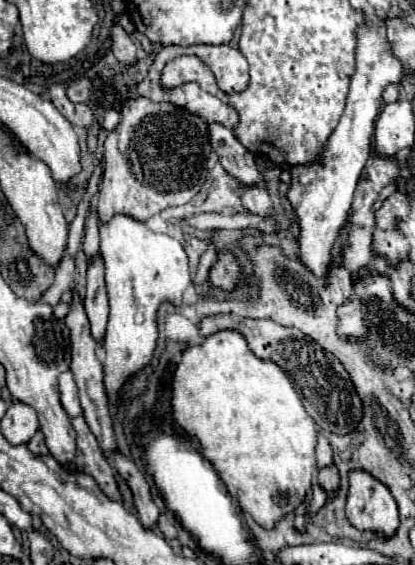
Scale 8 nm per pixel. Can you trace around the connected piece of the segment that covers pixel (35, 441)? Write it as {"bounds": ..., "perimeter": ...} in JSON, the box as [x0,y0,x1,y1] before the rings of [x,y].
{"bounds":[28,430,49,455],"perimeter":[[[40,430],[30,438],[30,442],[28,442],[28,448],[34,452],[36,455],[47,455],[49,451],[45,445],[44,435]]]}

